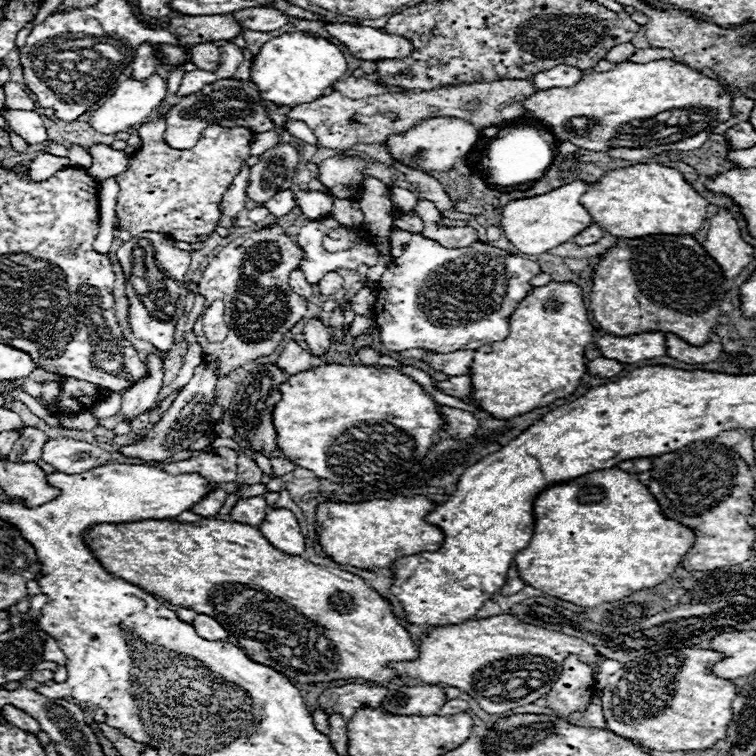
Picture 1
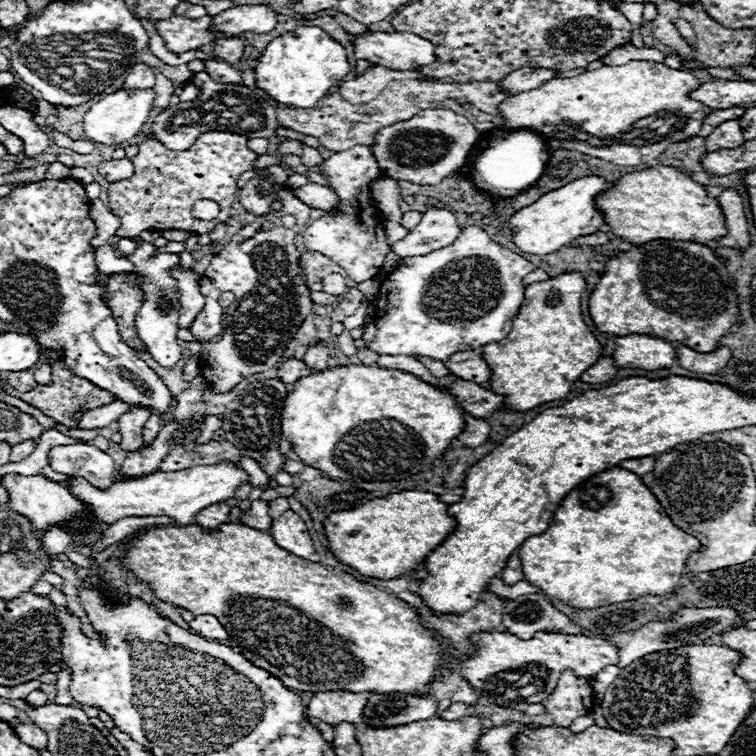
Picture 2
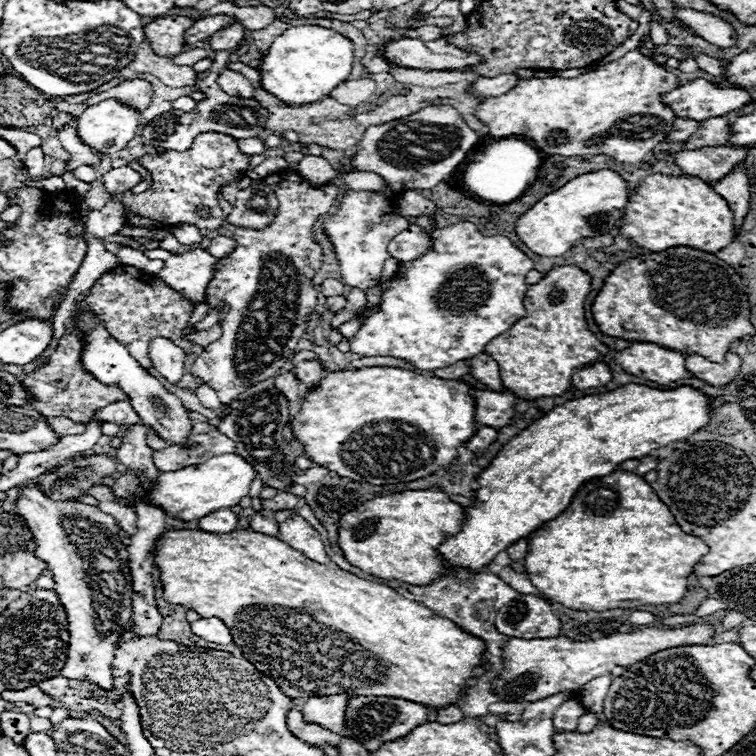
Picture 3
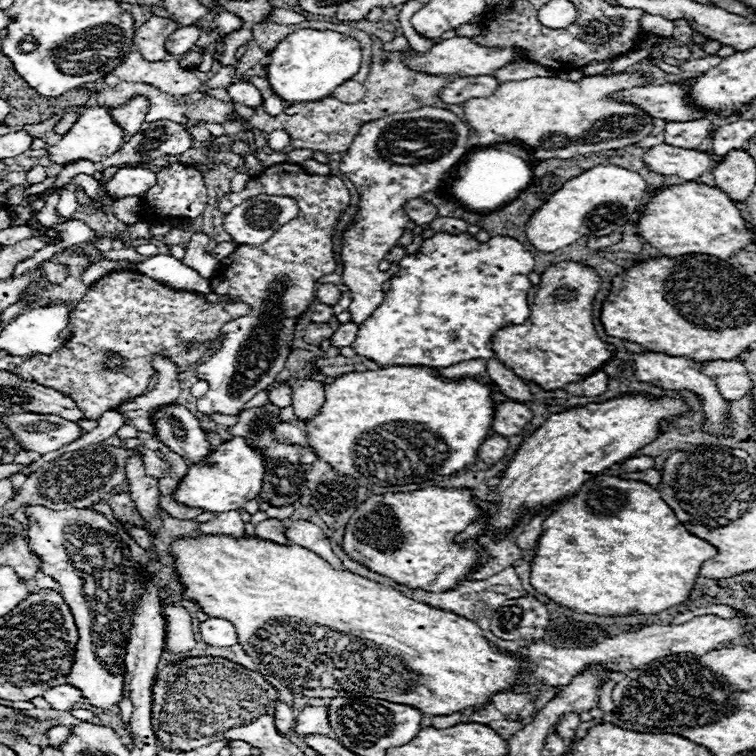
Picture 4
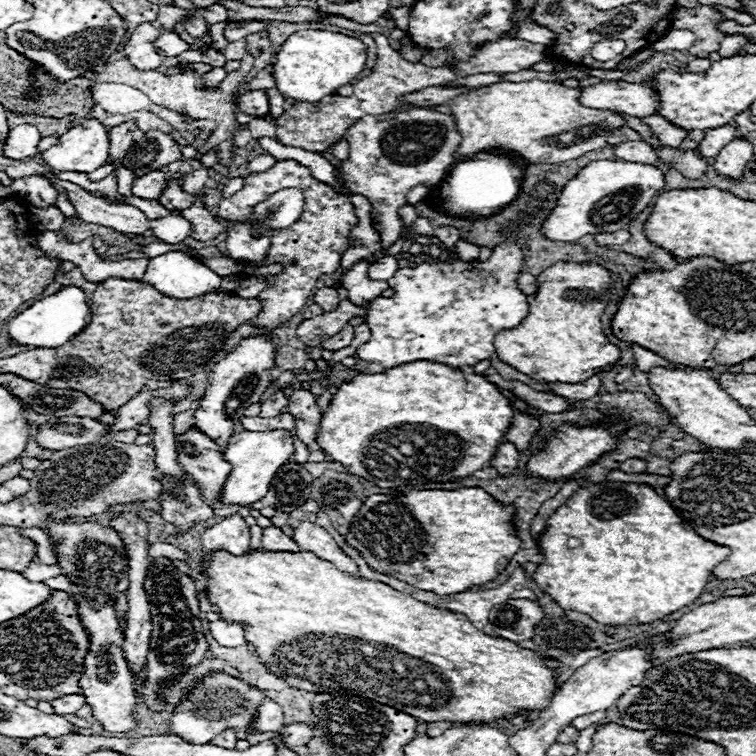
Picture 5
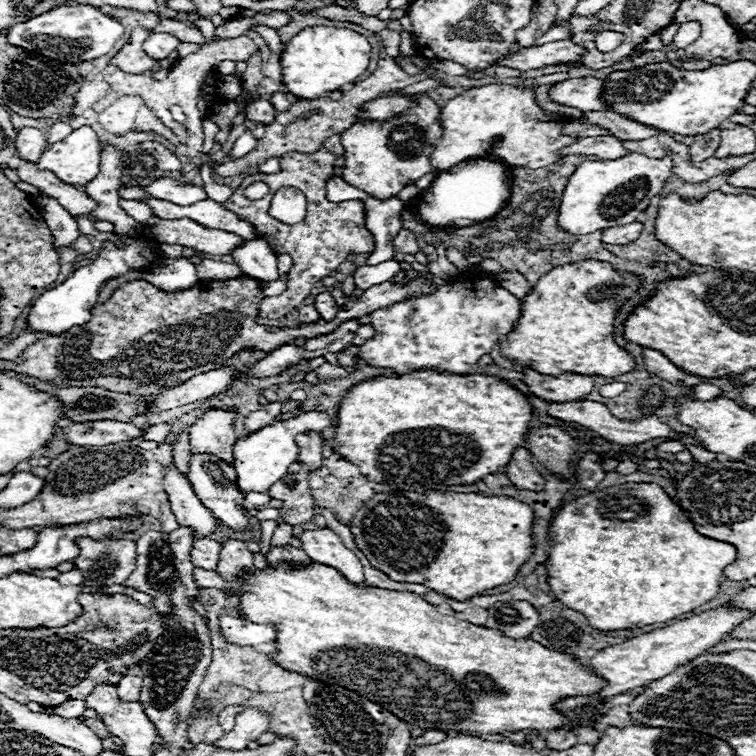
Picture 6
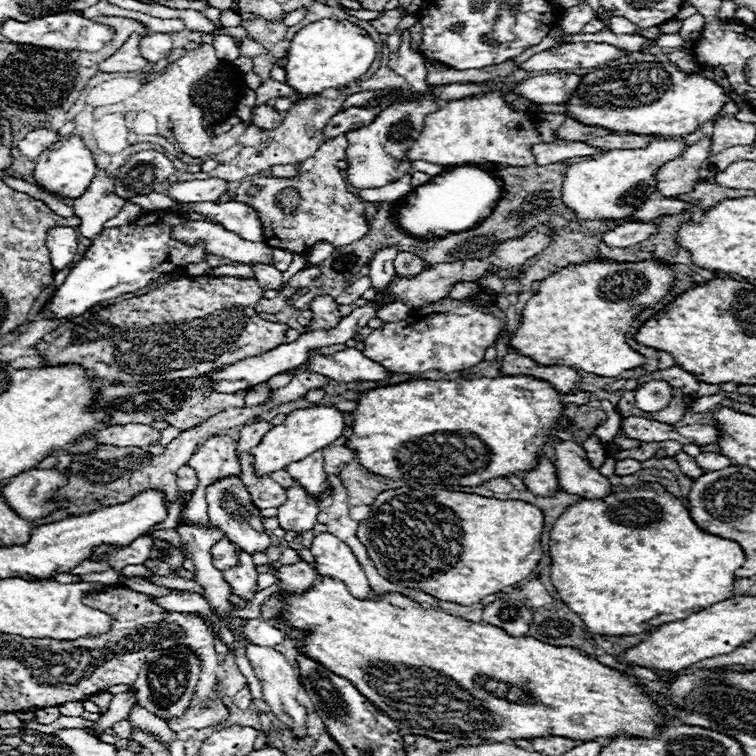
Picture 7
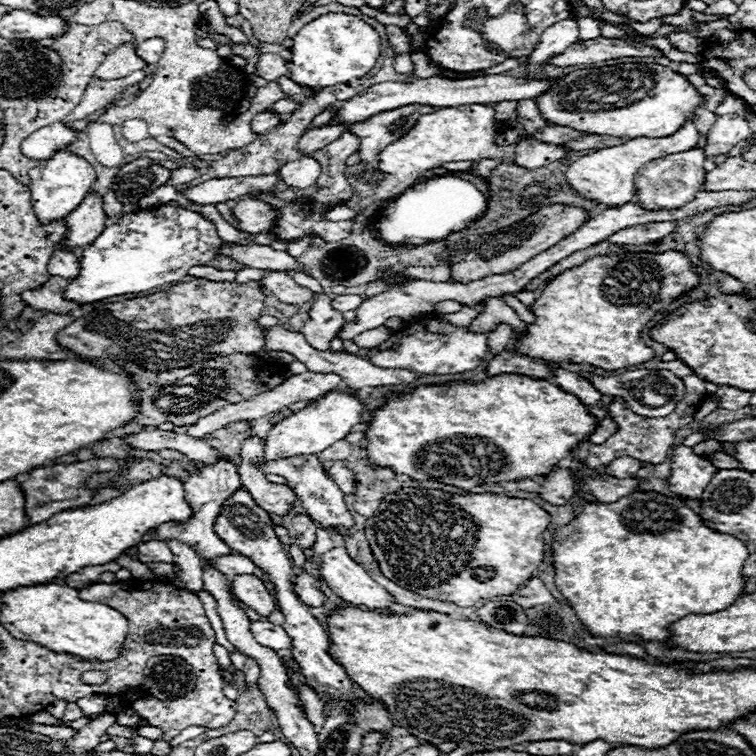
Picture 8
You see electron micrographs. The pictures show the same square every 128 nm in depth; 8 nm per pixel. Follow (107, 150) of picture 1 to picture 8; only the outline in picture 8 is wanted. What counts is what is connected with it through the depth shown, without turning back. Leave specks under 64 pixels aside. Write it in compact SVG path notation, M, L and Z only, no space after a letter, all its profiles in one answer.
M278 172L260 178L212 178L198 186L186 188L182 194L194 204L218 204L218 202L234 200L244 194L272 192L278 180L280 180Z

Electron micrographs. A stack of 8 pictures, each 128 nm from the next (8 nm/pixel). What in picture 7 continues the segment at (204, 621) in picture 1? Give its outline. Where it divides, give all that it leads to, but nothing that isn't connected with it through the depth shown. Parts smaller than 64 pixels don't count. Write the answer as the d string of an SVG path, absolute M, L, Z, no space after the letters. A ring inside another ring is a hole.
M269 564L270 570L267 573L260 574L257 579L257 591L261 591L271 586L276 582L276 577L274 575L275 569L272 564ZM248 620L244 626L244 634L256 646L272 646L274 648L286 640L286 634L278 628L274 628L272 624L268 624L266 620Z

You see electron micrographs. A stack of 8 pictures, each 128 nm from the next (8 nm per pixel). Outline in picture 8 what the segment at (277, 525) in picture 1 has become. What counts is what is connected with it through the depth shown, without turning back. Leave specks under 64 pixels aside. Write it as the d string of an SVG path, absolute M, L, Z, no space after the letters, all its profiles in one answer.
M344 546L320 554L320 562L320 572L338 598L372 610L386 610L392 604L392 596L348 556Z

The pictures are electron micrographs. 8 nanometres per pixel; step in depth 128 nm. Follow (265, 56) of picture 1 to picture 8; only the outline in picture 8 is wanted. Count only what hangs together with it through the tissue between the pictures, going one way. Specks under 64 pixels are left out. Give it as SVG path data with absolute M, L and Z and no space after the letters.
M324 14L308 22L292 40L292 58L288 64L290 78L314 92L334 84L348 84L354 78L362 78L374 68L380 56L378 32L366 22L348 14Z

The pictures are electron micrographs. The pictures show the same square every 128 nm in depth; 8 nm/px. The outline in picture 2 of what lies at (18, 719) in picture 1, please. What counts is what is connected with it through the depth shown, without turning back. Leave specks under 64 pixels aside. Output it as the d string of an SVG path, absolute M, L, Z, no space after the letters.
M20 722L14 730L20 734L20 740L24 744L28 744L28 746L32 746L36 750L42 750L42 748L48 746L48 738L46 738L44 730L40 730L36 724L22 724Z

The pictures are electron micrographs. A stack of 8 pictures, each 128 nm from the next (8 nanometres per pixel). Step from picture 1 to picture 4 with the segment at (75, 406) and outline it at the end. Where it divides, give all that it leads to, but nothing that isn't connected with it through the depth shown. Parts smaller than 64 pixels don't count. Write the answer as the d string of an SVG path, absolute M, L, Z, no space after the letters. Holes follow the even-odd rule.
M116 270L94 282L74 306L68 322L72 336L64 346L50 356L36 354L28 358L14 368L14 374L26 382L36 382L66 394L78 404L84 418L96 420L102 412L116 408L120 402L144 394L148 378L156 374L152 366L156 352L172 358L184 372L202 358L226 322L244 316L248 310L250 308L242 302L206 304L202 294L172 290L134 270ZM112 350L124 358L124 372L106 370L104 356Z

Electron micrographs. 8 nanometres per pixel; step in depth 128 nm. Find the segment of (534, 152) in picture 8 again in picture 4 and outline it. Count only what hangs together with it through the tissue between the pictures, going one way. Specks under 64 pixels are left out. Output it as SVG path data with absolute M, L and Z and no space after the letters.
M660 144L650 148L650 152L644 156L644 162L660 174L676 174L684 180L698 180L702 174L712 172L722 162L722 158L716 158L706 150L686 150Z

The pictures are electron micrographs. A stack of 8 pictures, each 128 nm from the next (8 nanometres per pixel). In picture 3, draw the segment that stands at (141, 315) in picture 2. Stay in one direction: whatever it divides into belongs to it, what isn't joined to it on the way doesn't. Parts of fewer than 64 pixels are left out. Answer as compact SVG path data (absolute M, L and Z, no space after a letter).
M154 338L150 342L150 360L152 366L172 384L178 384L184 374L184 360L186 354L180 346L176 346L168 338Z

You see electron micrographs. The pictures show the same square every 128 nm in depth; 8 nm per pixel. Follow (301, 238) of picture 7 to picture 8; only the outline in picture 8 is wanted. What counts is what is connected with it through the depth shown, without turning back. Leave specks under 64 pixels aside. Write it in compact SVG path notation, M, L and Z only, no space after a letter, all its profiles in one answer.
M344 132L340 138L336 138L328 146L312 152L312 158L322 168L322 174L314 186L308 186L304 190L288 186L284 192L270 192L270 194L256 196L258 200L270 204L278 212L276 222L270 228L272 236L276 236L278 240L284 240L284 242L294 242L306 234L314 234L314 236L324 238L326 242L340 242L352 234L352 220L330 222L330 220L326 220L326 214L330 212L330 208L334 208L338 204L346 204L354 194L348 180L346 180L346 174L342 170L346 168L346 158L350 154L354 154L358 150L358 146L360 146L358 138L352 132Z

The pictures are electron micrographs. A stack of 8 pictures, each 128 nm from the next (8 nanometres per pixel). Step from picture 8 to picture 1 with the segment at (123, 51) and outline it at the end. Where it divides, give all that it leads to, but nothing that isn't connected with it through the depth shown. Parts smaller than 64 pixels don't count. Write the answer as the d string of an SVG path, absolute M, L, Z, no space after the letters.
M216 16L216 18L172 18L168 30L178 36L182 46L194 46L200 42L232 40L244 32L234 16Z

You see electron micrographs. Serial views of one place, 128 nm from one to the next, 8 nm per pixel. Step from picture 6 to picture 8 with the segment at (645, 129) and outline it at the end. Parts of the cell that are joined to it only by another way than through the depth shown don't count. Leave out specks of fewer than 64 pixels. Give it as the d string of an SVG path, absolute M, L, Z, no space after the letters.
M546 126L542 130L538 130L536 134L532 134L532 138L540 140L540 142L546 142L546 144L566 144L570 140L576 140L576 138L582 138L584 134L580 130L574 130L574 128L568 128L568 126Z

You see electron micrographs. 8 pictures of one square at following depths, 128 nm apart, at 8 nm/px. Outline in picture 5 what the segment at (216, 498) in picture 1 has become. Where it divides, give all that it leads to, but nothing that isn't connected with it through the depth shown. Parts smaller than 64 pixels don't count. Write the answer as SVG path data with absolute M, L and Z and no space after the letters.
M234 514L214 524L202 534L202 546L206 550L228 550L230 554L246 554L250 550L250 530L242 516Z

